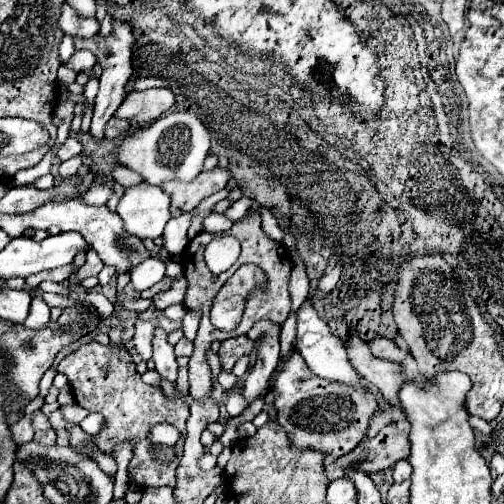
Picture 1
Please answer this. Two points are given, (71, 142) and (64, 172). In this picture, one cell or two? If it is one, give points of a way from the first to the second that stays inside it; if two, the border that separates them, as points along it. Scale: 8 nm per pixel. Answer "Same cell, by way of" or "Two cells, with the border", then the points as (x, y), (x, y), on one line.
Two cells, with the border (61, 162), (70, 160), (71, 158), (74, 158), (75, 156), (78, 156), (80, 153), (82, 153)

